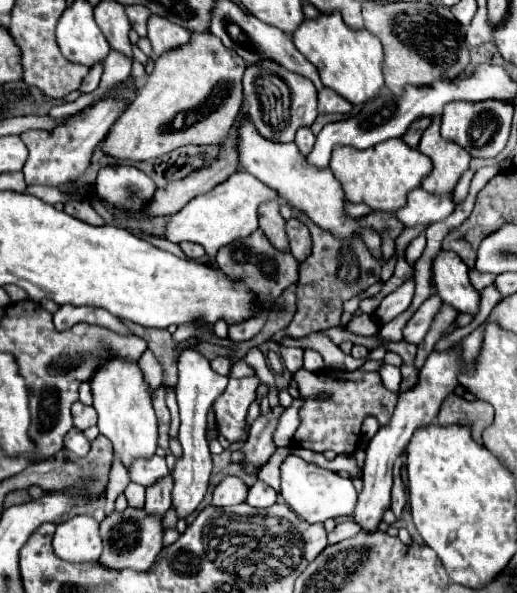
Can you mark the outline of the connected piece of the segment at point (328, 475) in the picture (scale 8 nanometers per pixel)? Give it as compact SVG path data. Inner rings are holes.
M291 454L281 464L281 496L289 504L293 512L297 512L307 522L325 522L335 516L349 516L355 508L357 494L353 482L343 478L331 470L319 468L315 464L305 462L303 458Z

